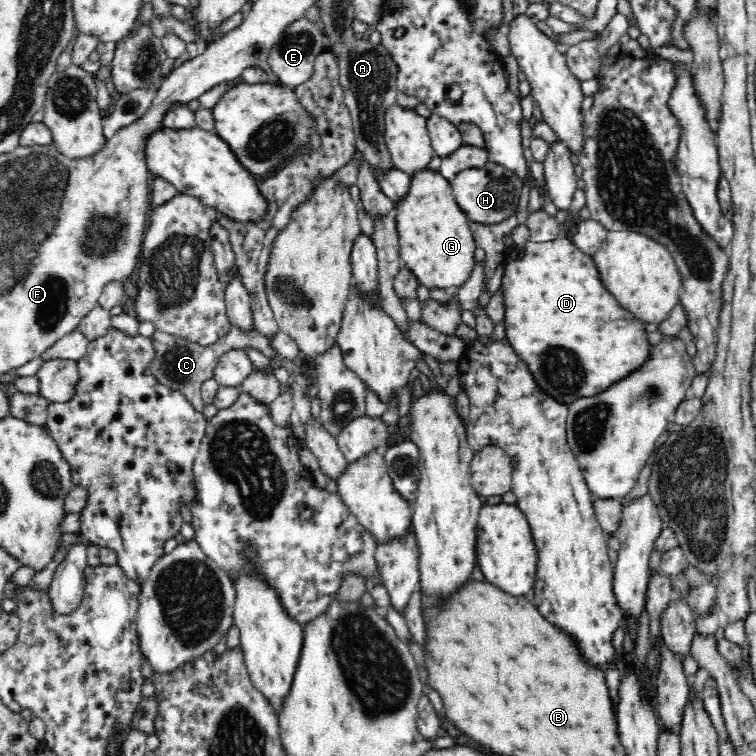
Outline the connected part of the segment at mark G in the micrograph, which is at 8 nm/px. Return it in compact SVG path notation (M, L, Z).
M431 169L422 170L412 176L410 192L406 198L400 198L396 206L396 229L400 235L401 258L405 261L404 266L410 268L412 273L419 279L422 287L440 288L449 290L461 288L470 279L473 268L476 265L476 240L470 229L471 220L460 208L452 194L450 181L444 178L439 171Z

